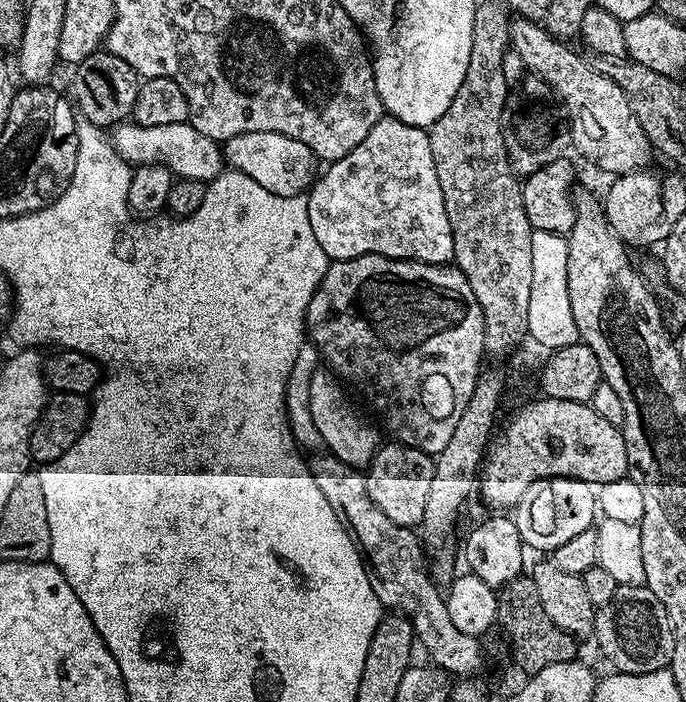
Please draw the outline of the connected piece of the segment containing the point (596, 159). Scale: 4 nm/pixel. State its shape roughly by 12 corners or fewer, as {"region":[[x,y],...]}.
{"region":[[543,23],[508,43],[560,97],[571,147],[614,174],[654,149],[618,82]]}

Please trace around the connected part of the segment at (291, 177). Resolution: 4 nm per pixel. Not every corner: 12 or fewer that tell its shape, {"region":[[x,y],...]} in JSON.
{"region":[[273,131],[223,143],[225,163],[279,197],[303,195],[317,157]]}

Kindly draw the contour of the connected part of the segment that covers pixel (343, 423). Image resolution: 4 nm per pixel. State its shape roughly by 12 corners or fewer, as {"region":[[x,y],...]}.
{"region":[[331,371],[310,379],[324,448],[364,470],[382,439]]}

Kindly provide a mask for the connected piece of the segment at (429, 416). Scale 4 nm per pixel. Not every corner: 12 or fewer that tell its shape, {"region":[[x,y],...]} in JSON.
{"region":[[329,263],[304,327],[399,443],[435,454],[486,360],[447,264]]}

